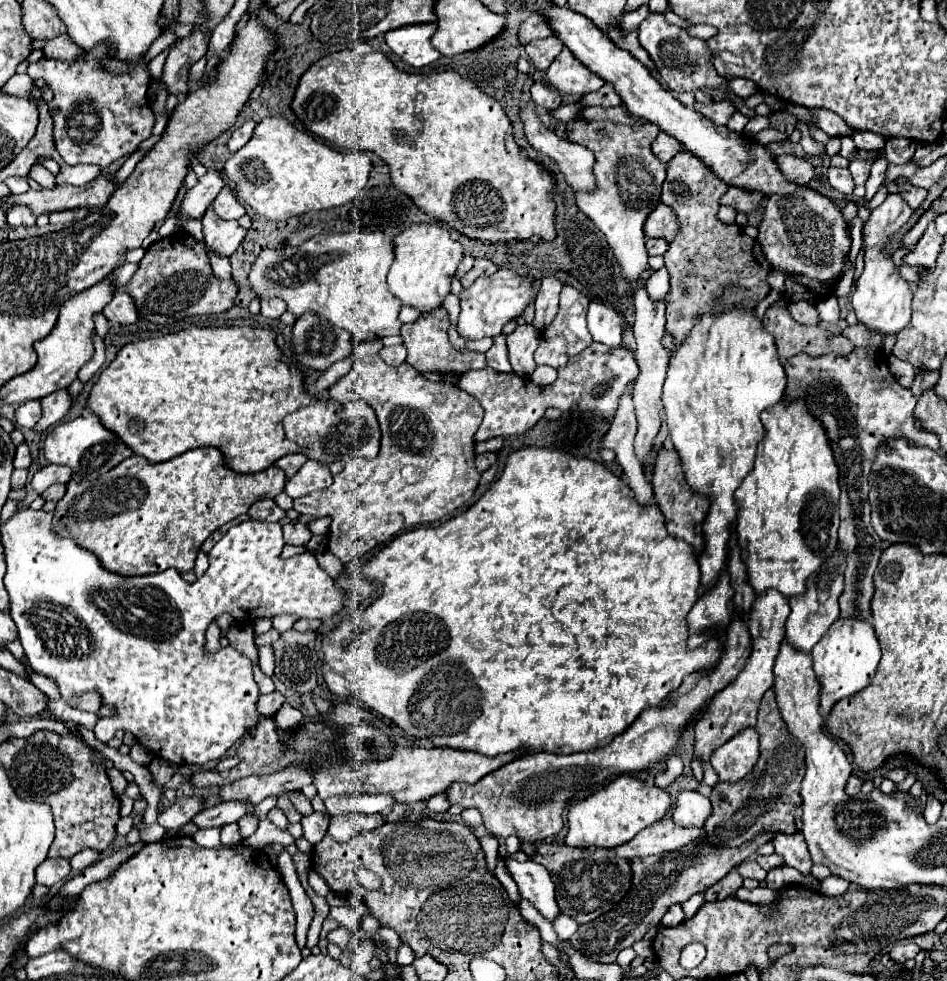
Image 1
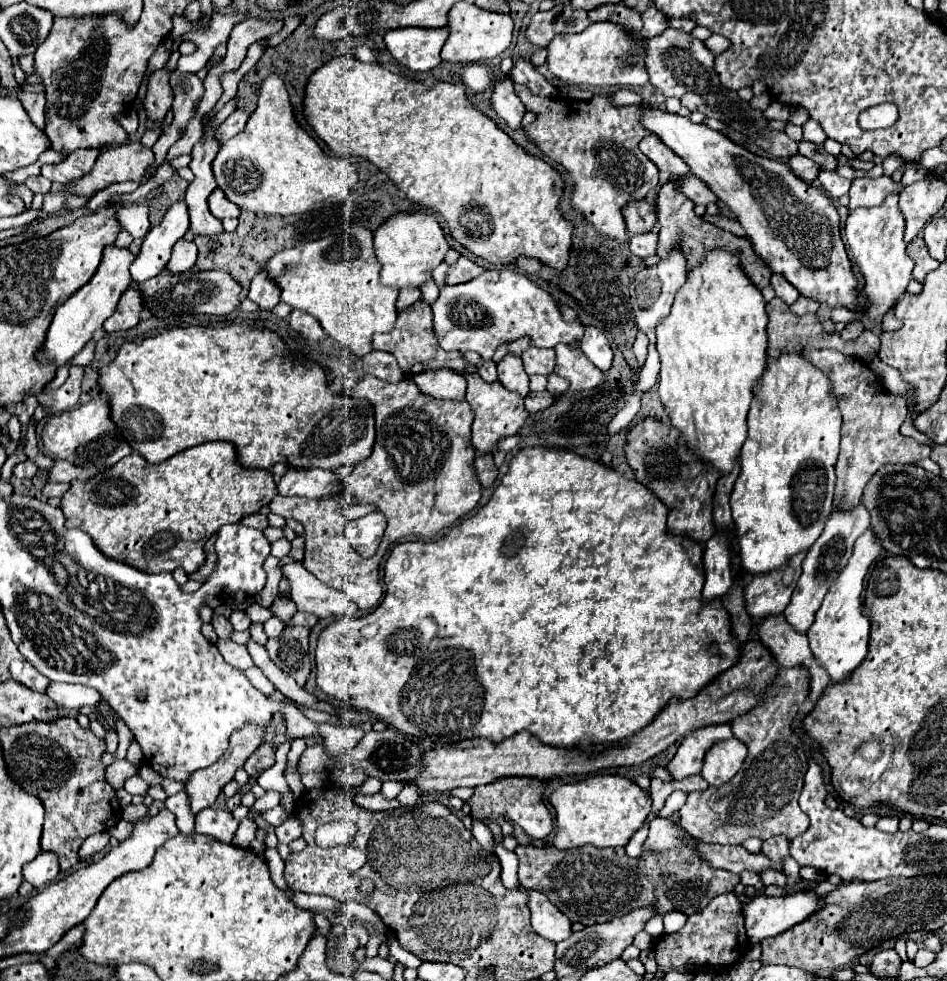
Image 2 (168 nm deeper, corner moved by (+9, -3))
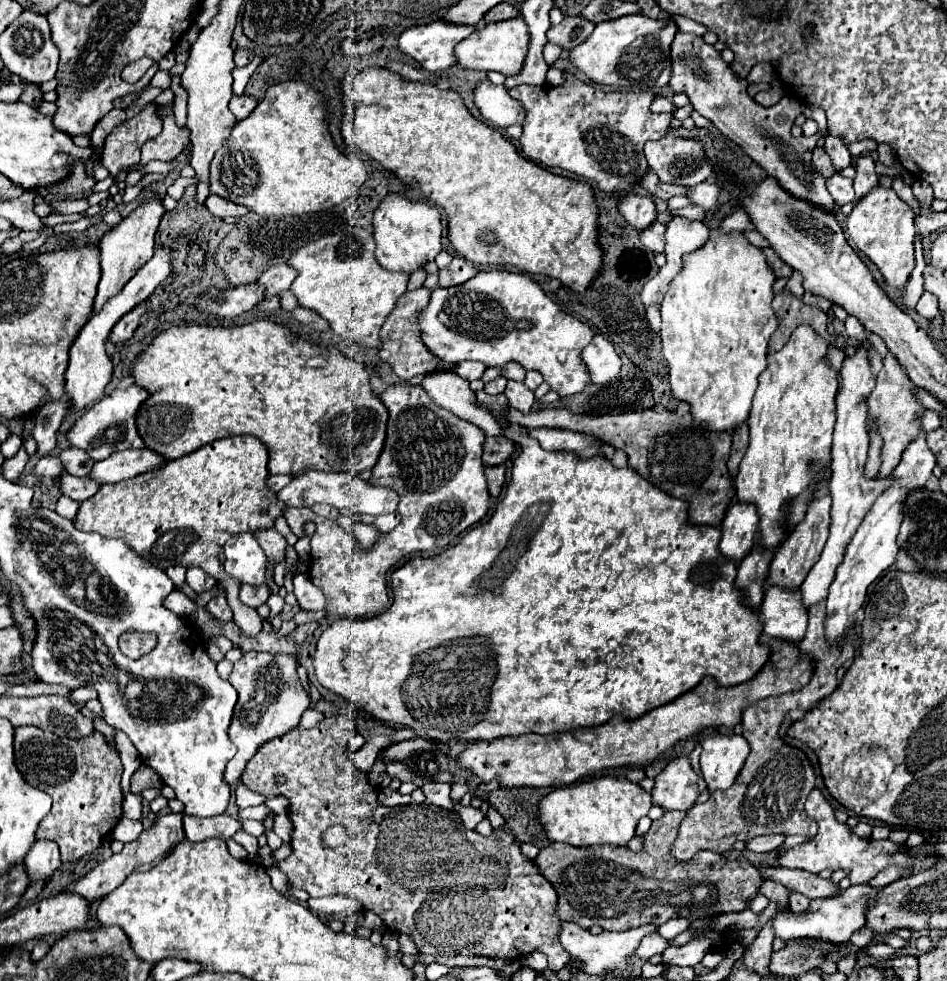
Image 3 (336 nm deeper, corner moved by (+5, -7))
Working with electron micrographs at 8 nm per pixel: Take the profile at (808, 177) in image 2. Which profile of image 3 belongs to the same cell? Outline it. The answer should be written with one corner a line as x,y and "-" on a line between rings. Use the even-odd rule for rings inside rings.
815,147
815,151
813,151
813,165
815,165
825,177
831,177
831,175
837,171
823,147

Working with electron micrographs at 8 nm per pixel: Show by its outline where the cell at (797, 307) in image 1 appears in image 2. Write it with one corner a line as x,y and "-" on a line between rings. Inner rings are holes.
801,295
801,297
791,305
791,311
793,311
793,313
797,313
797,315
801,317
801,315
807,315
807,313
815,313
815,311
817,311
817,307
819,307
817,303
813,303
811,299

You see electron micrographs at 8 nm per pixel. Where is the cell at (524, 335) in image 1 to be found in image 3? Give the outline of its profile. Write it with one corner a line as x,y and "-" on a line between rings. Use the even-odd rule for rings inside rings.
509,381
503,395
507,397
507,401
509,401
511,407
515,407
515,409
519,409
523,413
529,413
531,405
535,401
533,393
529,389
525,389
525,385
519,383
519,381

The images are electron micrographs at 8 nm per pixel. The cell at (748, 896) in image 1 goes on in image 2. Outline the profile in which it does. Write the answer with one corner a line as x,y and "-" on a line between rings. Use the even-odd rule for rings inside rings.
799,891
785,897
747,897
743,905
743,915
751,943
759,943
761,939
773,937
801,923
803,919
807,919
807,915
811,915
817,909
817,903
819,897
811,891

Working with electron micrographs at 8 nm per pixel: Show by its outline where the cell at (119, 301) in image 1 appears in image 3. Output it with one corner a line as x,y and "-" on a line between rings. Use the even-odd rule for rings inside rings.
141,303
137,309
129,311
127,315
123,315
123,317
119,319
119,323
113,327
113,331
111,331
111,335
109,335
109,341
111,341
113,345
125,343
127,339
133,337
135,329
139,327
139,319
141,319
143,313
145,313
145,307
147,307
147,305

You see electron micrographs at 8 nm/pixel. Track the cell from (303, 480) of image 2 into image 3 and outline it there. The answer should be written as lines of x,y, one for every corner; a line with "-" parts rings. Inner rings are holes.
303,471
291,479
287,487
283,487
277,497
287,507
311,507
315,503
327,503
335,509
351,509
355,513
367,513
367,515
385,515
395,513
399,495
397,491
389,487
371,485
369,481
363,481
355,473
323,473
323,471

